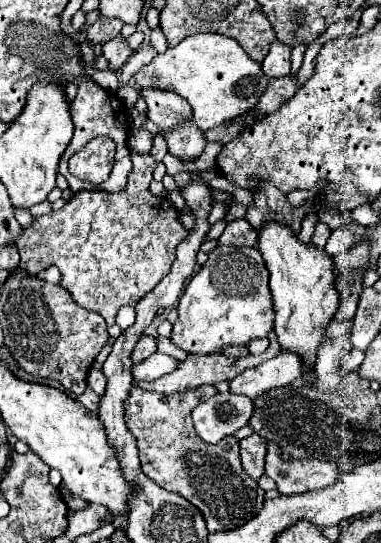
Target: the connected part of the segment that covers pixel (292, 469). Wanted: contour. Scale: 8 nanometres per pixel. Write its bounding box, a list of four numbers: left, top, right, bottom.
[266,442,340,494]

